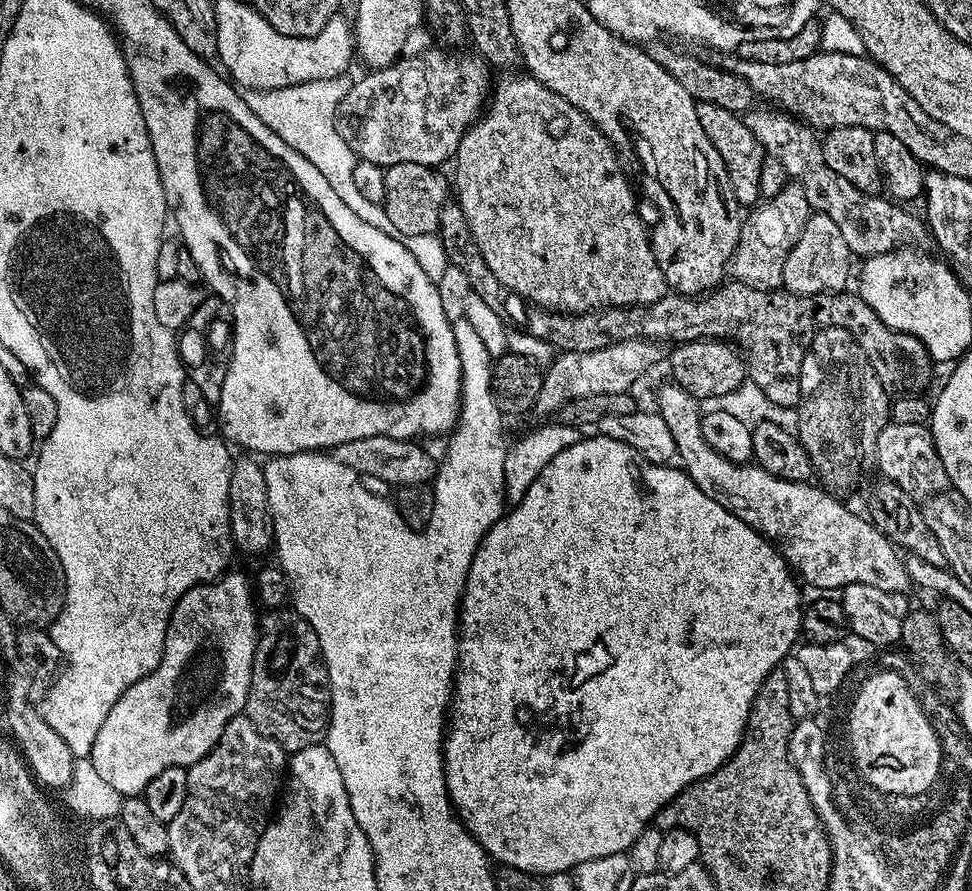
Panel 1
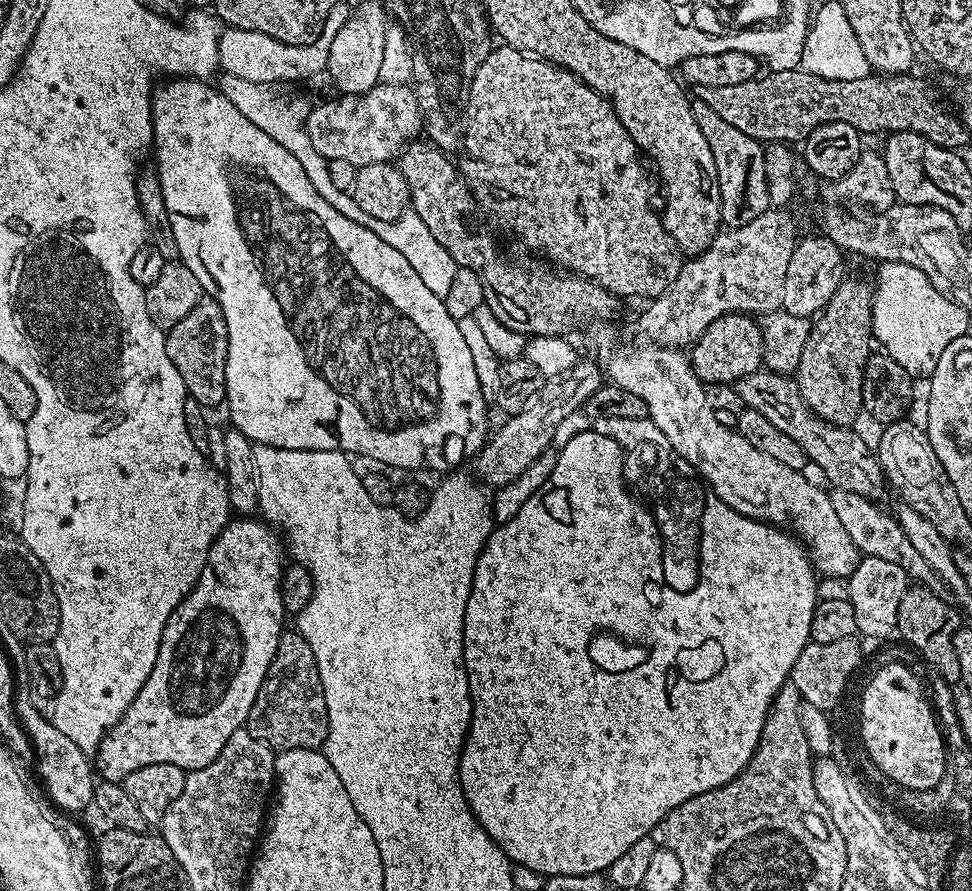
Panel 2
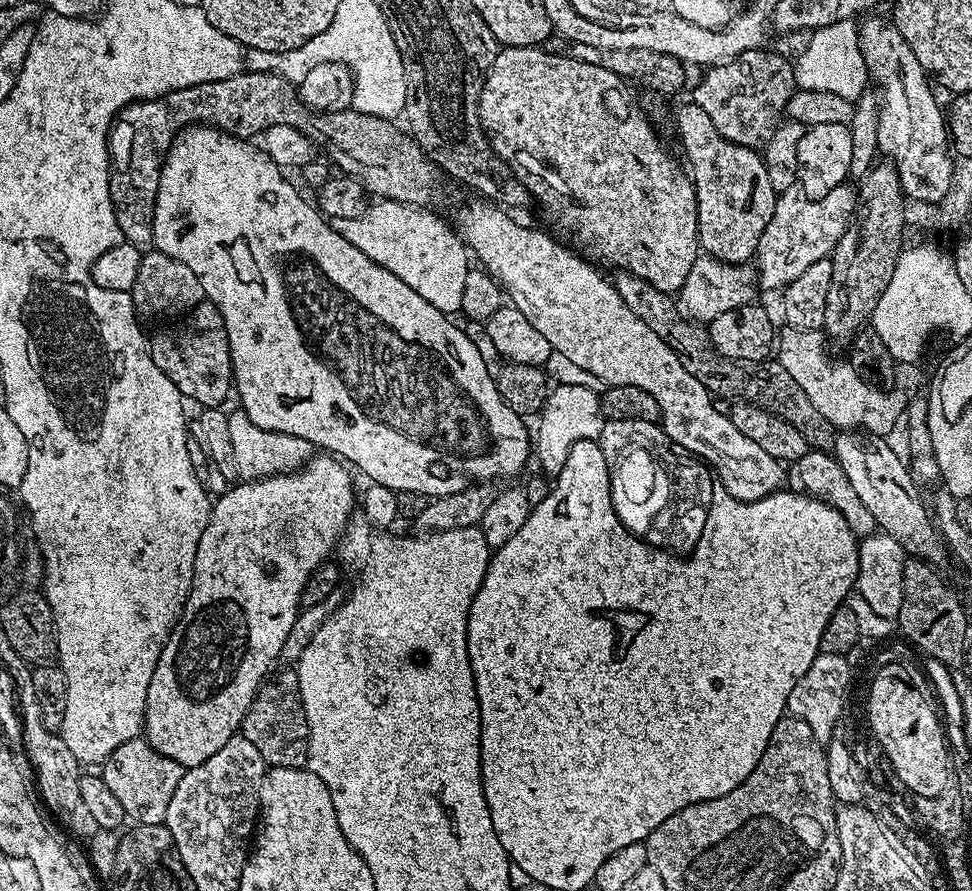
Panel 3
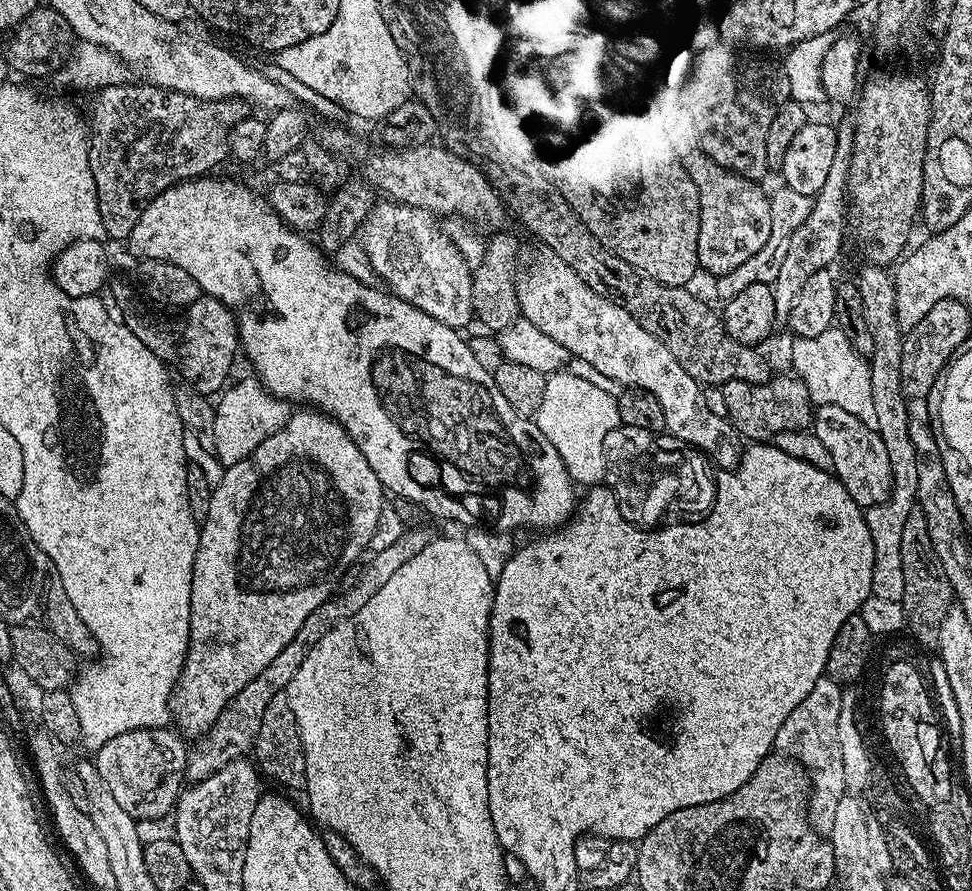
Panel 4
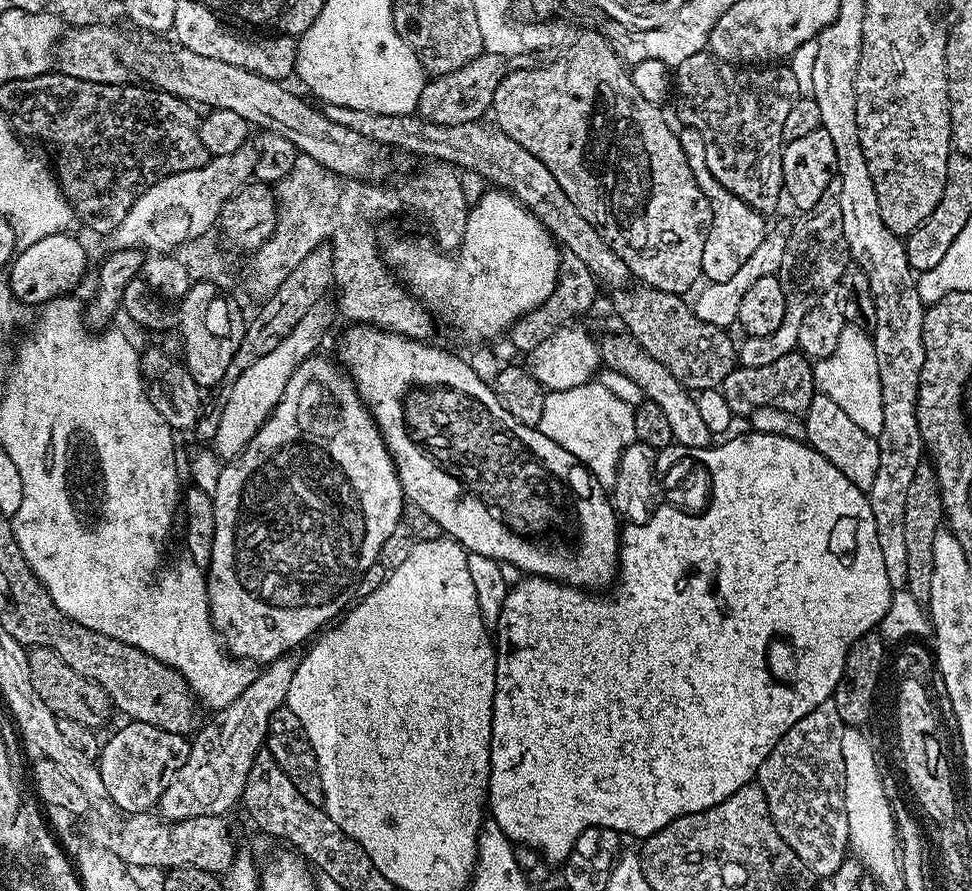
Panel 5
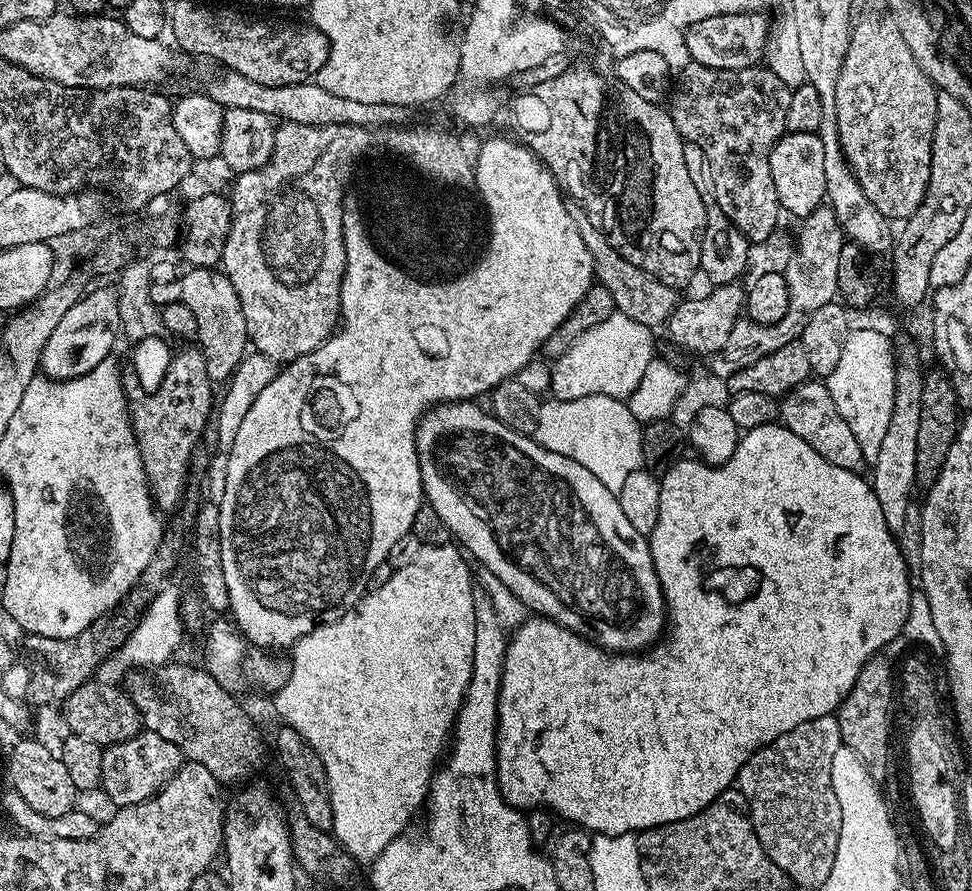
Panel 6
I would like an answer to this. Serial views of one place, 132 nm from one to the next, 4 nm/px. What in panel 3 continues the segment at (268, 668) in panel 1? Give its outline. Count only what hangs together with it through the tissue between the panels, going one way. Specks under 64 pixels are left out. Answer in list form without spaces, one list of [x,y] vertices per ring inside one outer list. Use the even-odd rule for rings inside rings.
[[[288,670],[288,672],[282,673],[277,680],[271,680],[272,679],[269,679],[267,683],[261,687],[256,697],[252,700],[250,710],[244,715],[242,734],[247,740],[254,742],[258,754],[262,754],[265,765],[273,768],[303,768],[308,763],[309,734],[306,714],[300,701],[298,678],[296,677],[295,671]]]

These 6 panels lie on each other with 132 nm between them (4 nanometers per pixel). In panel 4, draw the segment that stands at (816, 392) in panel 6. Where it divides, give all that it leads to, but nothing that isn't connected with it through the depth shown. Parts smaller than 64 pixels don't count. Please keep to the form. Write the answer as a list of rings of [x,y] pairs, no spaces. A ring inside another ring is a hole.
[[[822,404],[815,409],[811,431],[829,450],[833,459],[831,471],[842,482],[842,486],[846,486],[850,498],[854,498],[860,508],[867,510],[887,500],[892,492],[890,457],[873,425],[863,424],[854,418],[854,414],[841,410],[839,406]]]

